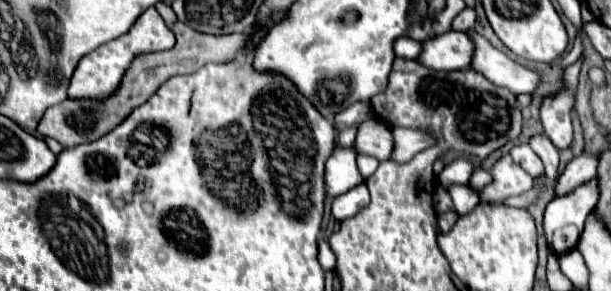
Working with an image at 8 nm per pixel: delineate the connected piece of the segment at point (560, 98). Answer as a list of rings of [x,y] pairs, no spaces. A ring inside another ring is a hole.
[[[580,61],[564,69],[564,87],[542,99],[540,105],[540,119],[544,125],[544,133],[558,149],[566,149],[572,143],[572,109],[576,99],[576,85],[578,85]]]

